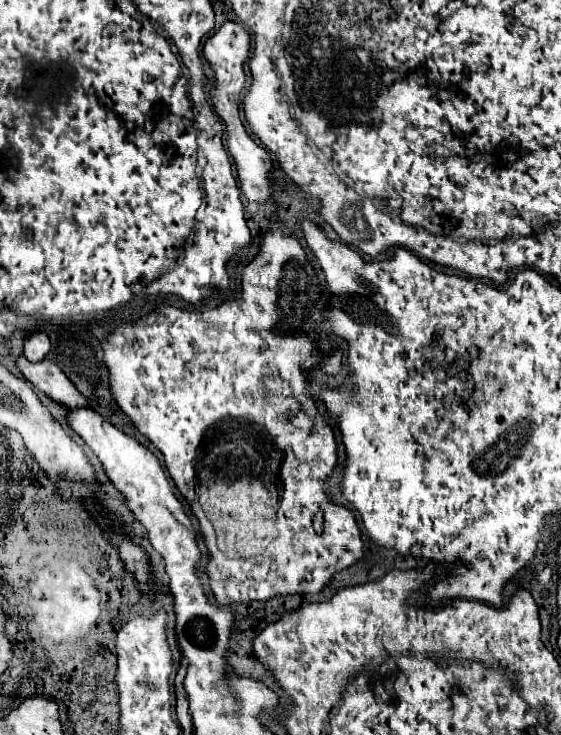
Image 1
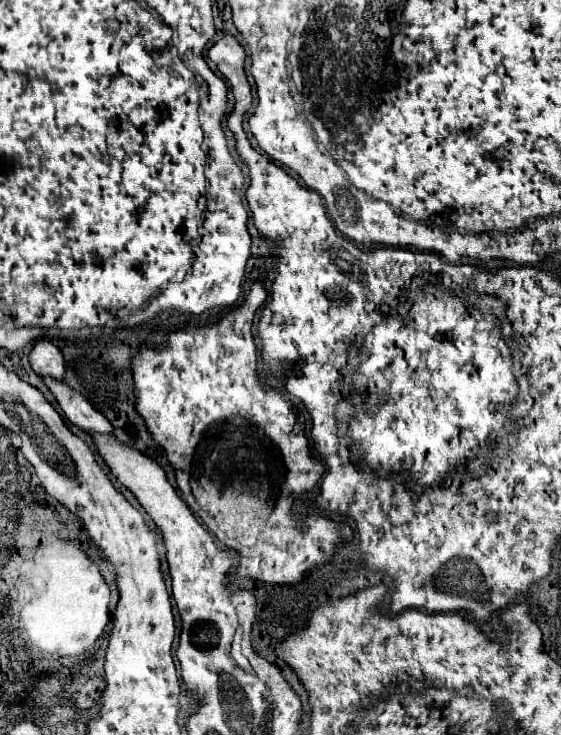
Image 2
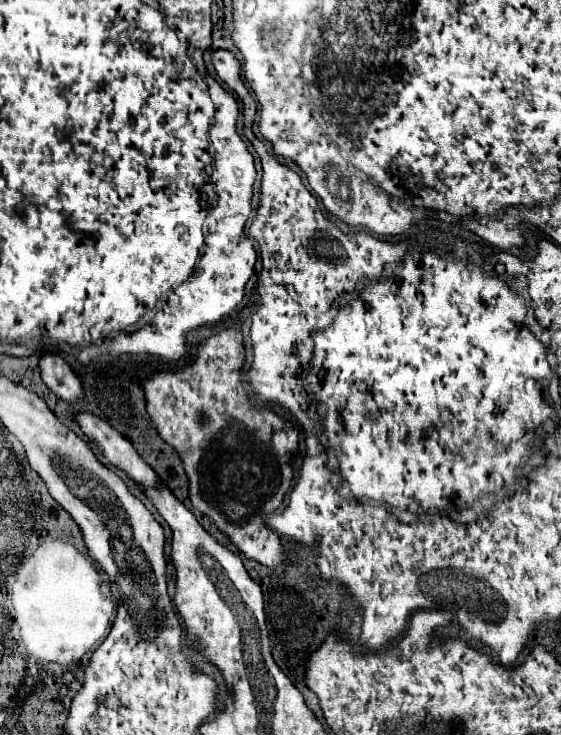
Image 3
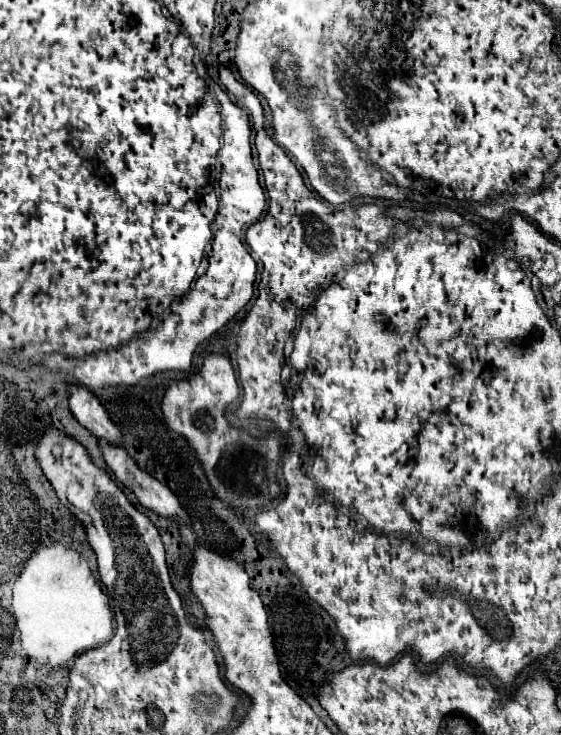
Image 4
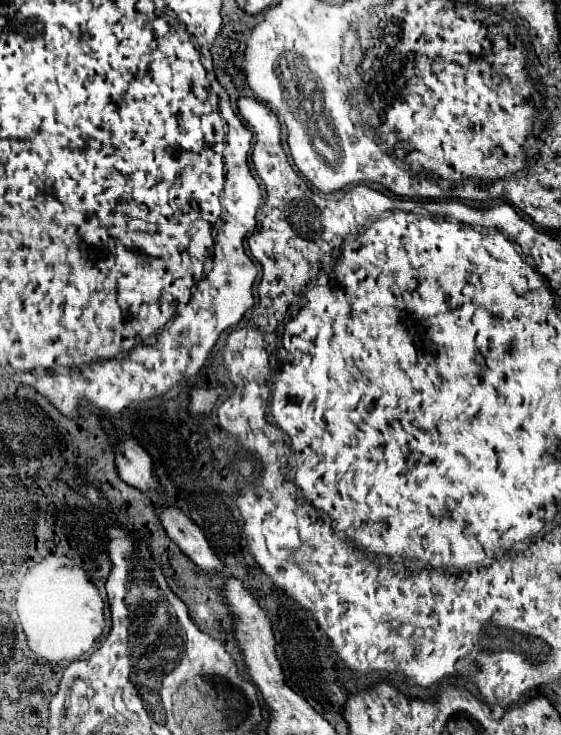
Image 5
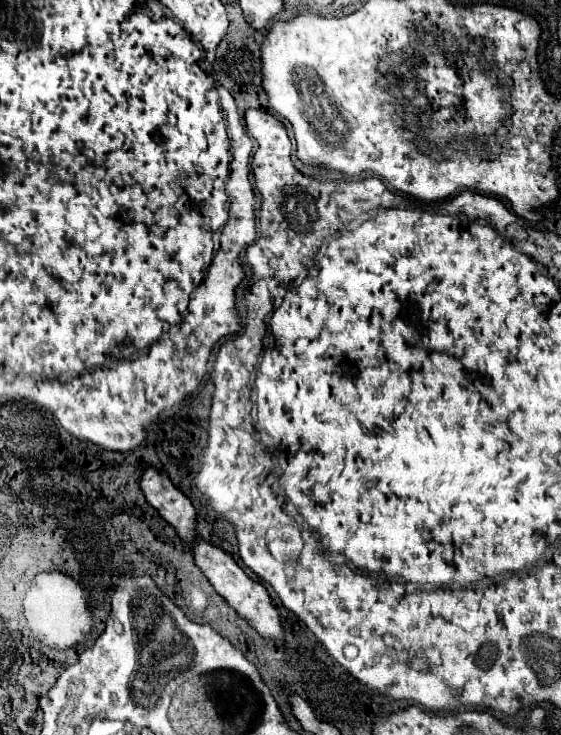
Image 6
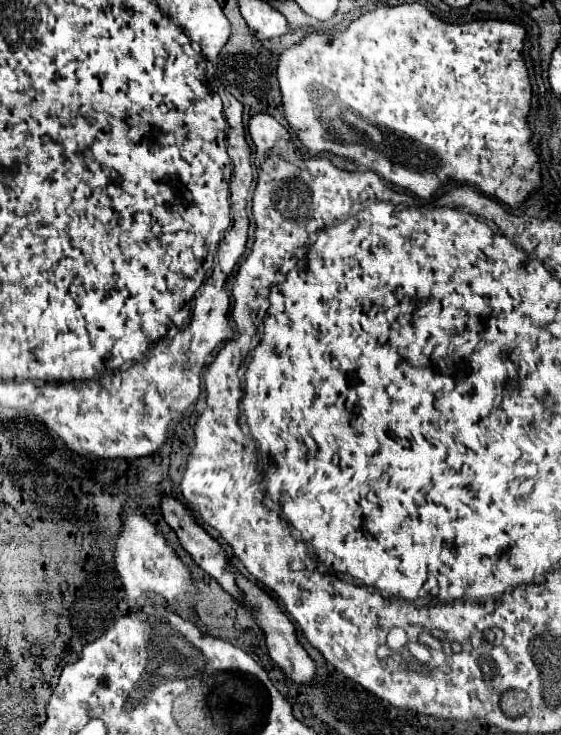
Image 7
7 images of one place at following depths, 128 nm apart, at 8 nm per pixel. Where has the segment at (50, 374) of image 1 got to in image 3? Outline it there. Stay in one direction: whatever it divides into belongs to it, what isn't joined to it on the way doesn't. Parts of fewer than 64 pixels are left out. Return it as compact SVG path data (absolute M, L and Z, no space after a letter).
M86 410L76 412L76 422L84 436L92 438L92 442L98 444L110 464L124 470L136 484L156 486L156 472L136 454L134 446L124 436L120 436L108 422Z

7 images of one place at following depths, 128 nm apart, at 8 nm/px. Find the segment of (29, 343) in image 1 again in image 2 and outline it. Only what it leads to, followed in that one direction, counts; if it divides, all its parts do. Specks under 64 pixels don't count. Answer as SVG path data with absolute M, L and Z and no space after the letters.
M48 340L36 342L28 360L30 360L30 366L36 374L40 374L40 376L48 374L58 380L64 378L64 360L62 360L60 350L52 342L48 342Z

